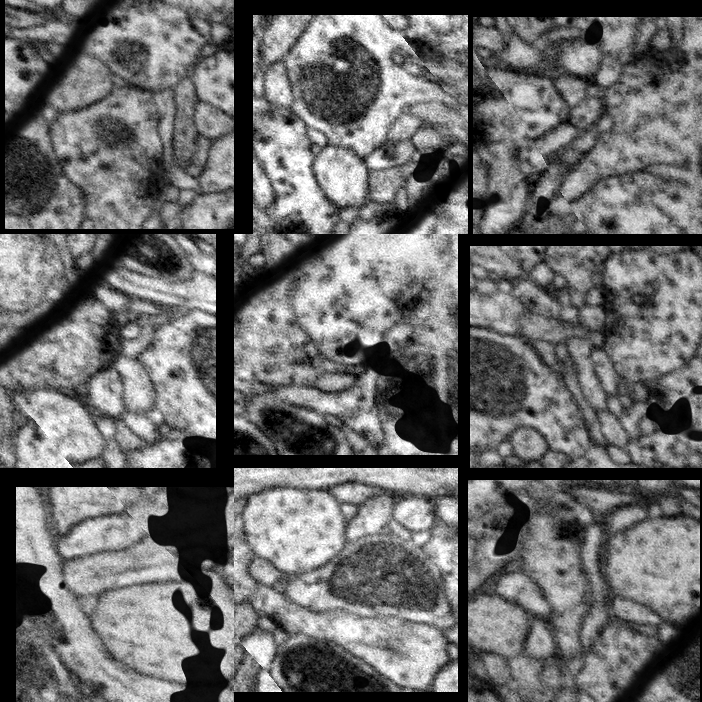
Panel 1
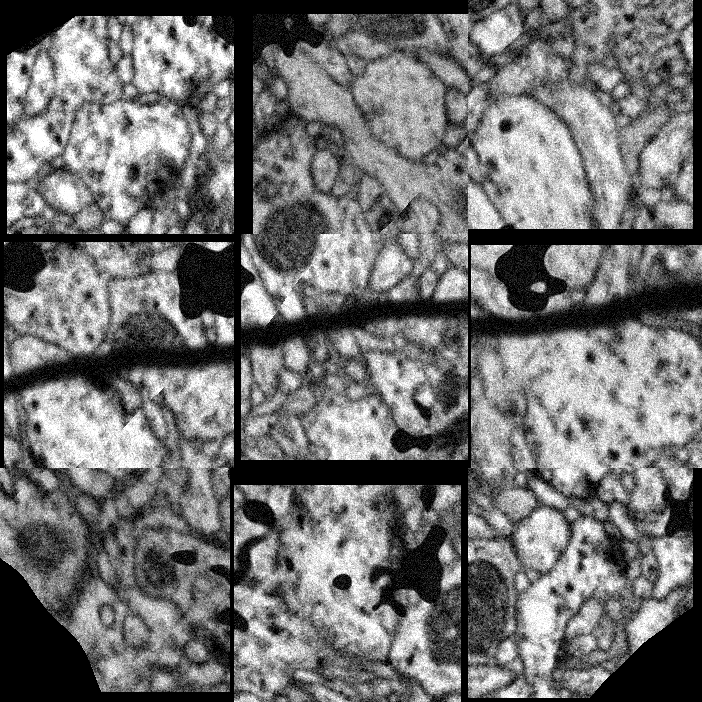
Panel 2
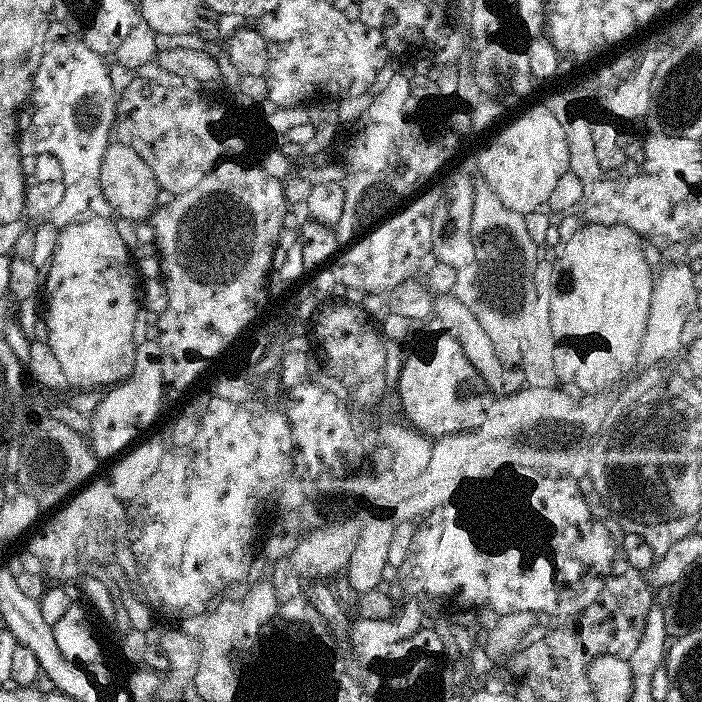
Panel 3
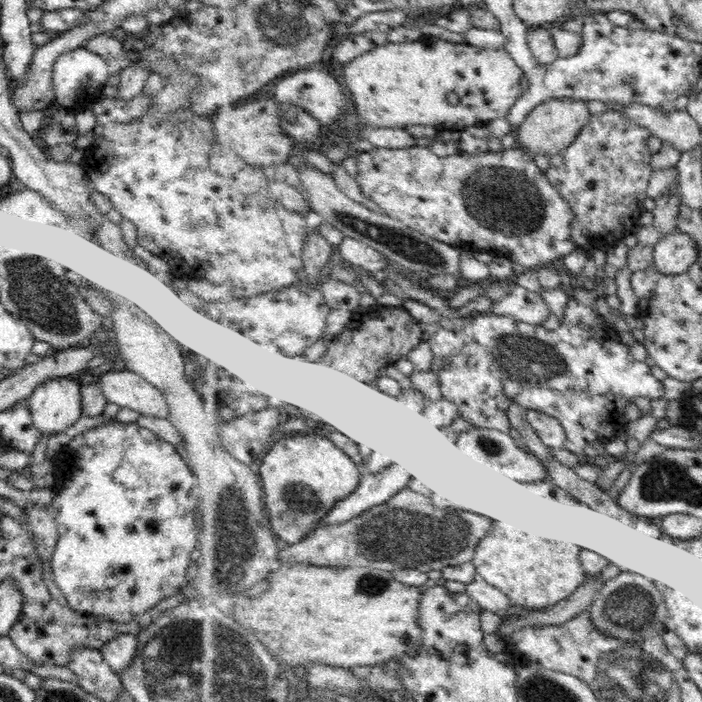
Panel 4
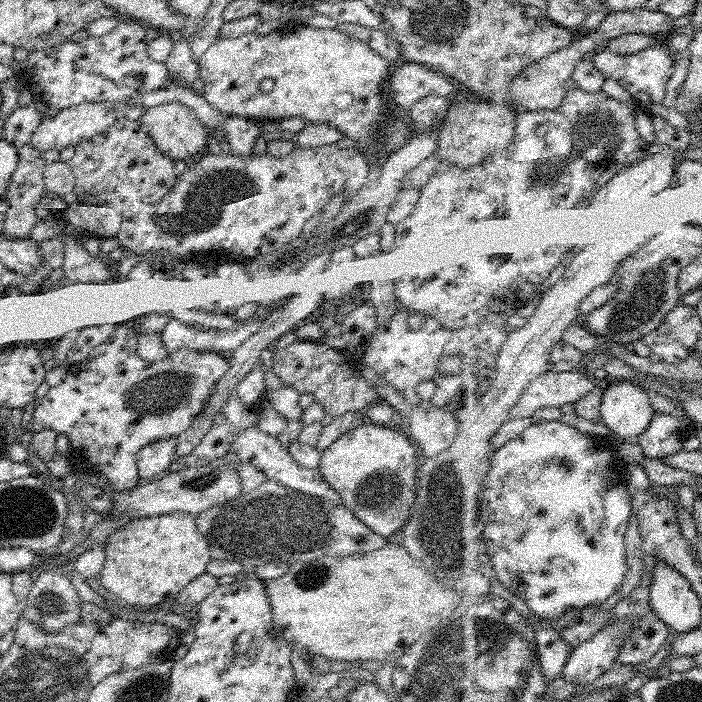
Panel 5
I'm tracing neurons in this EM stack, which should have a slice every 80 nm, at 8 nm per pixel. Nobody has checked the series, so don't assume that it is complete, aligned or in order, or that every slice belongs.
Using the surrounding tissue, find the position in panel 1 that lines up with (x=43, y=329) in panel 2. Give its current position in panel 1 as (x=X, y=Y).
(x=97, y=110)

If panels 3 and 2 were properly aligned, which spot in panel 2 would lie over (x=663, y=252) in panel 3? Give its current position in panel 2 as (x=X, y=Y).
(x=564, y=103)

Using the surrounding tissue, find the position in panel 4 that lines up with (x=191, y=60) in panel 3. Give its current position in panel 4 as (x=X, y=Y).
(x=675, y=191)

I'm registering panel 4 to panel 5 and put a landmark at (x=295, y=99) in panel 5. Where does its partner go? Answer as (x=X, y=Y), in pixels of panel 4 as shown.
(x=423, y=110)

